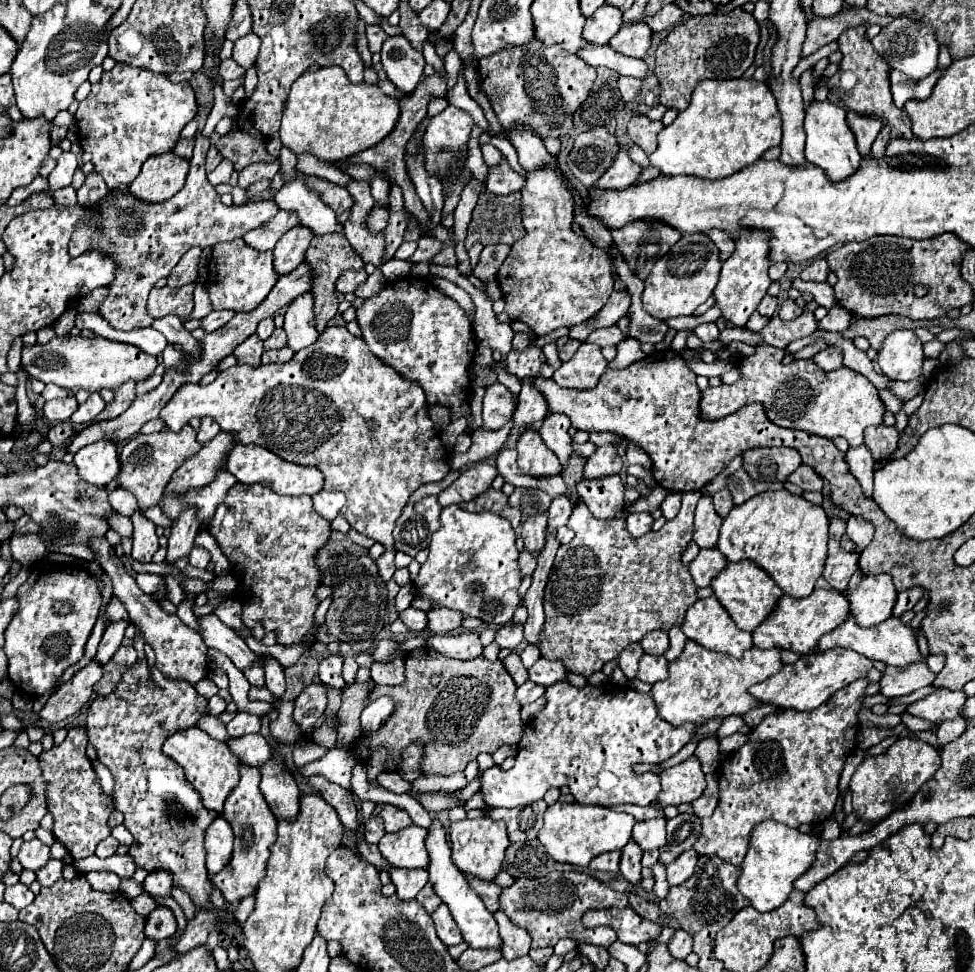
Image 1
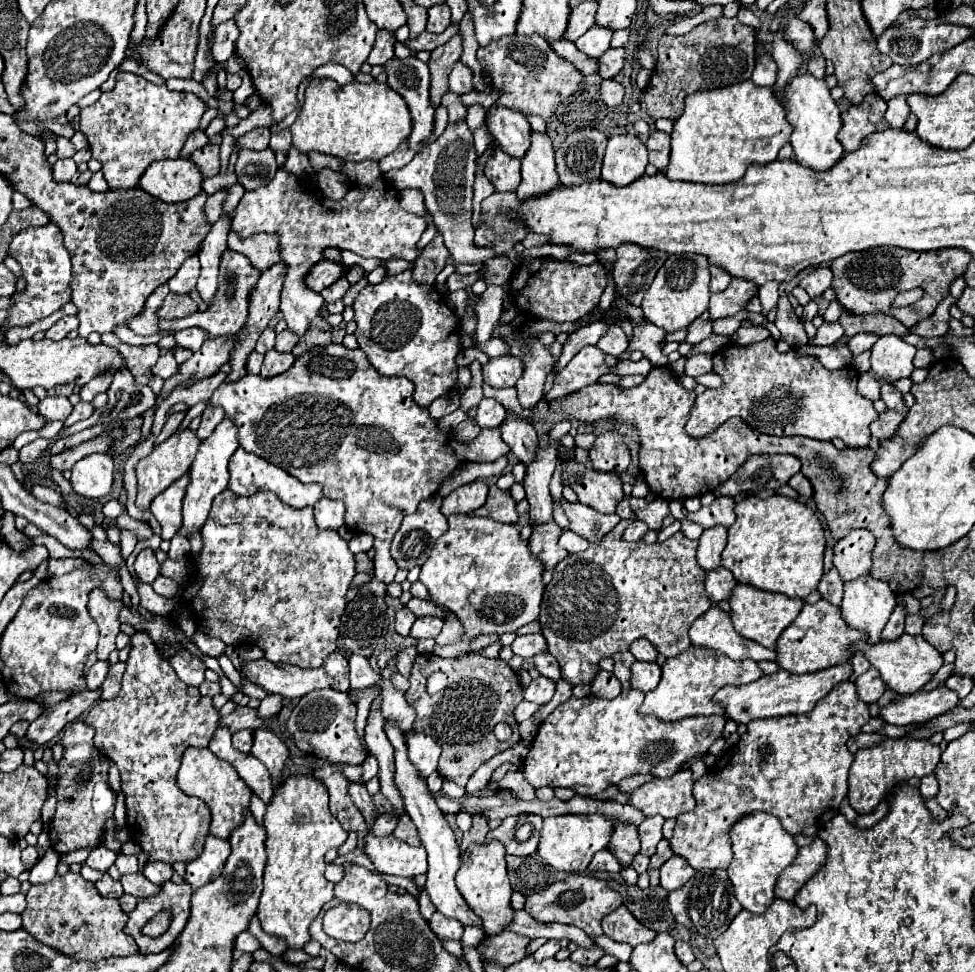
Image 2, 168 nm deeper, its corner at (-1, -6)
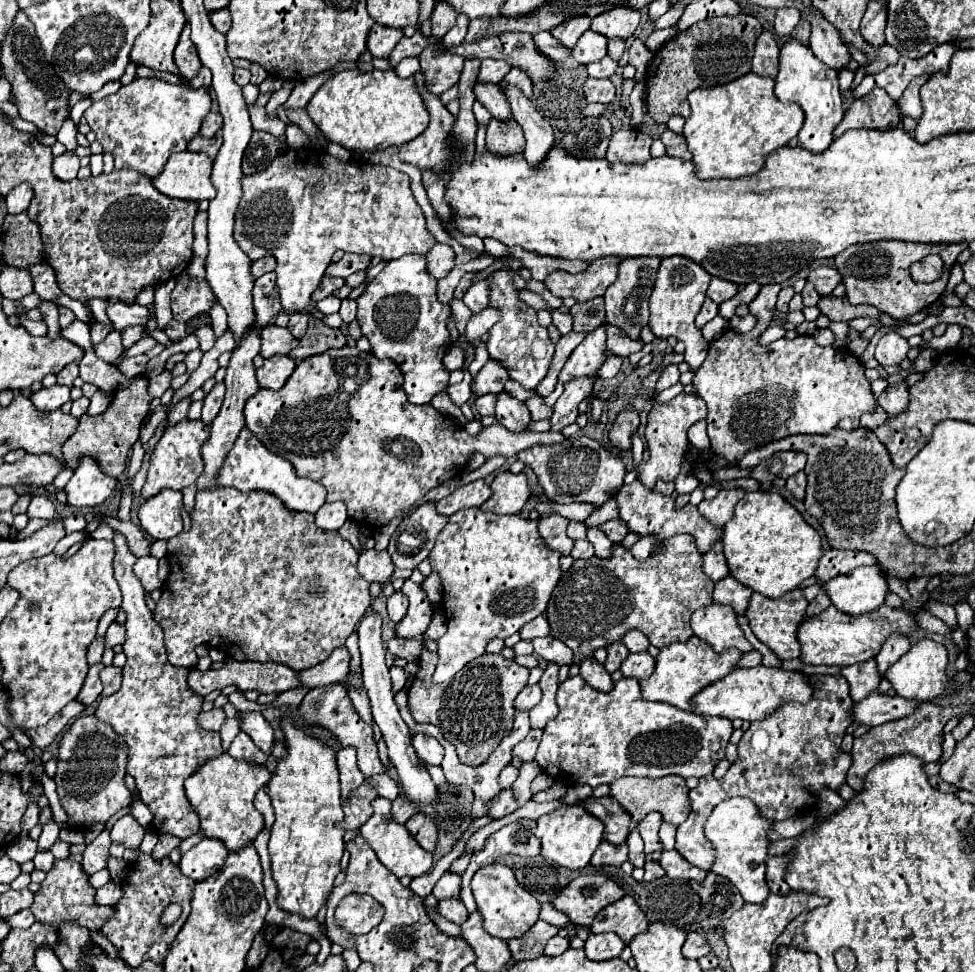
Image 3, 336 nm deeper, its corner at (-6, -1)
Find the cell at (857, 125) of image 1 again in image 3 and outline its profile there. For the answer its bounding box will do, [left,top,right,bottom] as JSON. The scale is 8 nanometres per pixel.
[833,88,901,138]

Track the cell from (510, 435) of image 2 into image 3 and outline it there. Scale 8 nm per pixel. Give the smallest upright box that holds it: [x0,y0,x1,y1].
[495,392,531,432]

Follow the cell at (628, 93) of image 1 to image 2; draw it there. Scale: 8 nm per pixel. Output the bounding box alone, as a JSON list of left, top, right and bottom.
[602,79,624,107]

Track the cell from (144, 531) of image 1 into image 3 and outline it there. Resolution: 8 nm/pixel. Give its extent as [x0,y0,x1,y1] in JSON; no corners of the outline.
[135,556,161,592]

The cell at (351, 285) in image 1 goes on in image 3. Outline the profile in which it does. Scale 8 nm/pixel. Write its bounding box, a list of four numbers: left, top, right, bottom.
[313,276,343,302]

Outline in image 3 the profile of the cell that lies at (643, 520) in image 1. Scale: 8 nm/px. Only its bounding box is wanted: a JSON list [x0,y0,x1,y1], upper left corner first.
[599,520,627,544]

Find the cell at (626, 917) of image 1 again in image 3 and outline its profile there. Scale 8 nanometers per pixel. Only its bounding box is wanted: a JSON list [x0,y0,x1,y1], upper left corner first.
[591,896,649,944]

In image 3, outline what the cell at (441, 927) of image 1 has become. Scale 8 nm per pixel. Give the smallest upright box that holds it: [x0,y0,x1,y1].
[439,898,467,926]

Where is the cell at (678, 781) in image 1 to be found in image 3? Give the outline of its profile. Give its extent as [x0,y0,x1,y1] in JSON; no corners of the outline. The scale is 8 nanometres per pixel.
[609,776,689,826]

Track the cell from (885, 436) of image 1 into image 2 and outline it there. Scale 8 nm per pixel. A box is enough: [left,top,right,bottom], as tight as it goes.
[870,409,902,441]

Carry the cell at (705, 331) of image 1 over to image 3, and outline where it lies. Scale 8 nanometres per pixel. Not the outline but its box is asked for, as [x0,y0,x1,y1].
[695,300,717,328]

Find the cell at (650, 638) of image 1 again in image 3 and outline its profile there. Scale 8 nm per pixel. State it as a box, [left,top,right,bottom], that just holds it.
[621,630,649,652]

